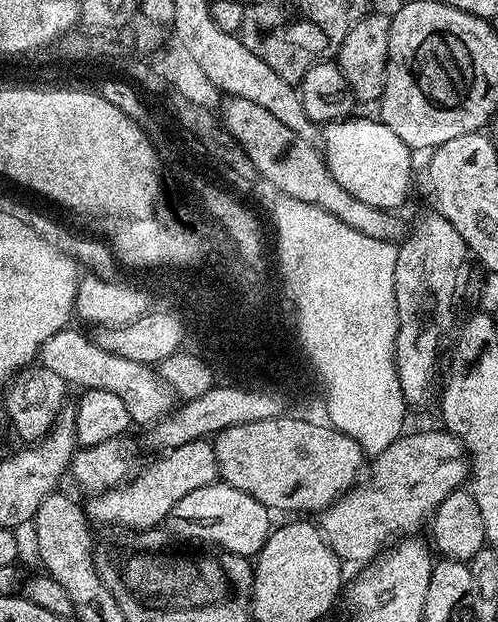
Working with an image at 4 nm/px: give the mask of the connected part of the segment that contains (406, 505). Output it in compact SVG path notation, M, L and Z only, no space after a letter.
M436 428L436 430L423 430L420 434L410 434L410 432L404 433L397 440L393 440L393 444L389 444L389 448L385 448L385 452L374 455L372 462L375 463L373 463L372 466L370 463L369 466L369 474L370 470L372 474L371 482L360 481L358 484L352 486L346 494L336 498L330 506L326 507L317 518L317 525L319 529L323 531L324 538L326 538L327 543L333 548L333 552L344 563L359 562L358 564L366 564L372 562L374 558L379 557L379 555L382 554L384 550L388 549L388 547L390 547L400 536L414 535L416 532L419 532L422 526L424 529L425 523L430 519L431 515L435 513L435 509L450 493L460 489L460 487L468 481L471 472L471 464L467 457L467 452L463 448L462 442L458 442L452 434L447 433L447 431L442 428Z

